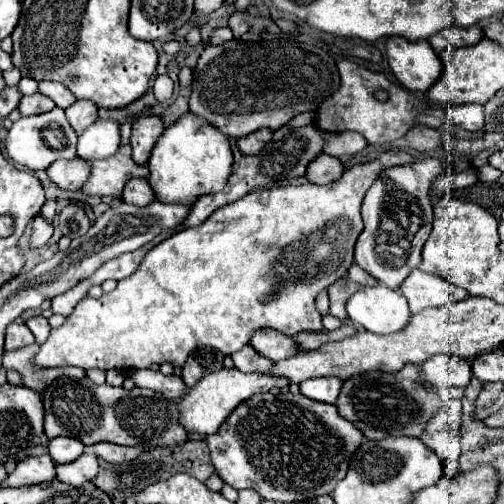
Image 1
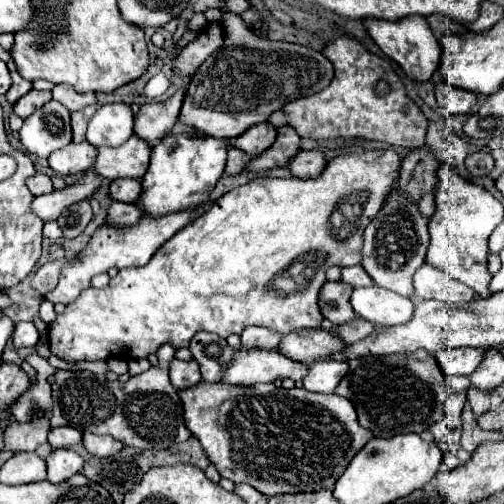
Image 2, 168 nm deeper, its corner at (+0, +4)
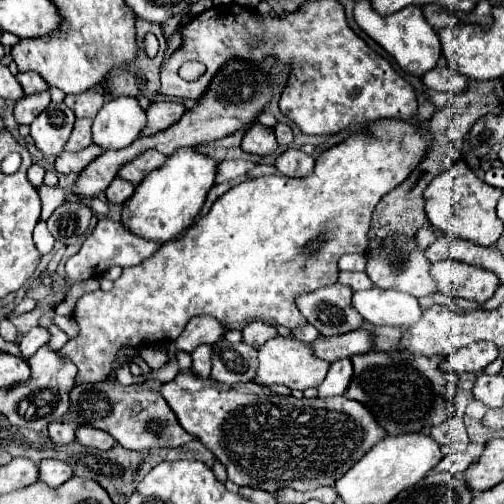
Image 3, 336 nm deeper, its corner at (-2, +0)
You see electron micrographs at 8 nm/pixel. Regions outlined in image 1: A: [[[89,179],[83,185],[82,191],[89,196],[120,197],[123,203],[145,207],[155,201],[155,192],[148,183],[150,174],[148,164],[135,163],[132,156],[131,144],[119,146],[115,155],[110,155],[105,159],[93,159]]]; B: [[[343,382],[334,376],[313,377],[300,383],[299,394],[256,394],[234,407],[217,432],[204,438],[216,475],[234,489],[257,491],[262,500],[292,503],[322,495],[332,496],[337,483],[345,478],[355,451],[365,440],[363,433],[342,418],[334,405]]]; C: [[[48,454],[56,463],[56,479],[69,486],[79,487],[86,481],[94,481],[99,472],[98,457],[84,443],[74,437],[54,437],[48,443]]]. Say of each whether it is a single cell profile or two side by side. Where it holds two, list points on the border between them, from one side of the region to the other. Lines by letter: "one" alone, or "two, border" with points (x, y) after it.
A: two, border (147, 178), (131, 178), (122, 188), (120, 196)
B: two, border (300, 393), (309, 398), (333, 404)
C: two, border (87, 448), (70, 462), (56, 464)

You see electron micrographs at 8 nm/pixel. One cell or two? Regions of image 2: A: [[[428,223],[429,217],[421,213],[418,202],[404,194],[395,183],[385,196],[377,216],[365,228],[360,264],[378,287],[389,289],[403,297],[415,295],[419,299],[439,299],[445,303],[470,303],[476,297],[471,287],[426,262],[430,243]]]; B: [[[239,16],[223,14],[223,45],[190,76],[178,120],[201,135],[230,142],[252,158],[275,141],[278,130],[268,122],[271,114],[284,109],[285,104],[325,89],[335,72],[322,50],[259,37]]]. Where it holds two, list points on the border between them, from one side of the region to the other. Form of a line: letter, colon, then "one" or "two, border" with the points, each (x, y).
A: two, border (426, 262), (412, 276), (413, 294)
B: two, border (267, 122), (253, 124), (229, 141)

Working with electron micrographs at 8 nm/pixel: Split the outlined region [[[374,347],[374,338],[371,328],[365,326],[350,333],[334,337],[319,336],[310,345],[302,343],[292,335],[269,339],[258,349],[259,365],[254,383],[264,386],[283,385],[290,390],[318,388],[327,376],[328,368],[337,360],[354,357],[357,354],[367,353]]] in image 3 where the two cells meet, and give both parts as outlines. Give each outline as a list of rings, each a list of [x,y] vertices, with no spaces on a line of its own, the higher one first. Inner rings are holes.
[[[365,326],[334,337],[319,336],[310,345],[316,358],[333,363],[372,350],[374,338],[371,328]]]
[[[278,335],[278,338],[269,339],[258,349],[259,365],[256,372],[254,383],[259,383],[264,386],[283,385],[289,387],[290,390],[318,388],[327,376],[328,368],[332,364],[325,359],[316,358],[312,352],[311,345],[302,343],[295,339],[292,335],[283,337]]]

